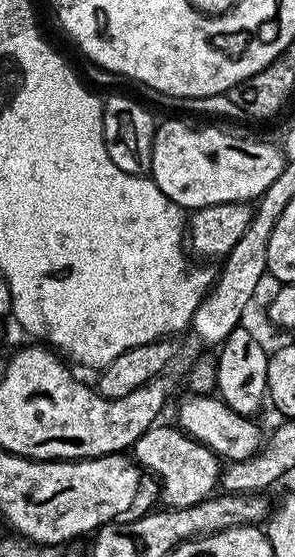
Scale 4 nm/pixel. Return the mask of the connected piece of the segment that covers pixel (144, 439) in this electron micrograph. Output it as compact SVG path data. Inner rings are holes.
M158 424L143 432L132 446L131 454L137 465L159 483L160 501L171 510L191 508L205 501L218 489L221 481L222 459L173 424Z

